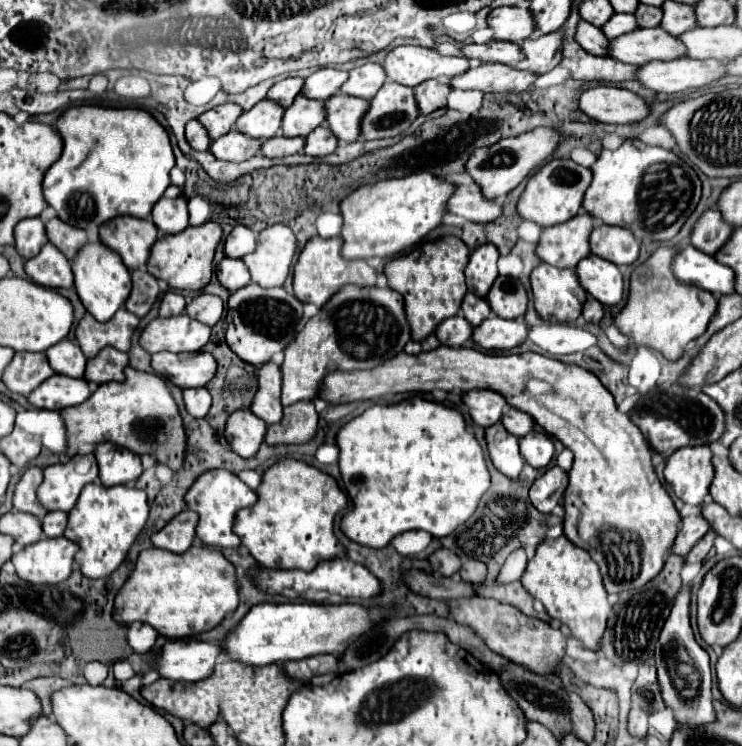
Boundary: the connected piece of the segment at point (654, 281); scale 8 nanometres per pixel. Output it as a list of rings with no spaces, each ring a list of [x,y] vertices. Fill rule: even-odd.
[[[658,247],[648,261],[644,261],[634,269],[630,277],[626,305],[614,317],[614,325],[618,327],[618,331],[634,341],[632,345],[634,349],[640,349],[640,347],[654,349],[662,353],[666,359],[682,357],[684,347],[706,331],[718,305],[712,293],[706,293],[704,289],[698,289],[698,287],[682,285],[670,273],[674,253],[676,249],[672,247]]]

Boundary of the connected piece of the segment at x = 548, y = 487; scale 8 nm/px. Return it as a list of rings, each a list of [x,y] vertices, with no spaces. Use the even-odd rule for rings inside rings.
[[[550,467],[530,487],[532,505],[540,513],[550,513],[560,503],[566,485],[568,485],[568,473],[564,473],[560,467]]]

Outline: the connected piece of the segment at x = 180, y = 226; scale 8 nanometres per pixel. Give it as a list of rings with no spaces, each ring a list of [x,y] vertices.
[[[182,195],[176,199],[162,197],[152,209],[152,221],[166,235],[176,235],[176,233],[184,231],[188,227],[186,197],[182,197]]]

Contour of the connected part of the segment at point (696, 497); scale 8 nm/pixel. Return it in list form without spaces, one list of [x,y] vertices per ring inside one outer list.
[[[682,447],[666,461],[666,481],[672,485],[676,497],[684,503],[700,505],[710,489],[714,467],[710,447]]]

